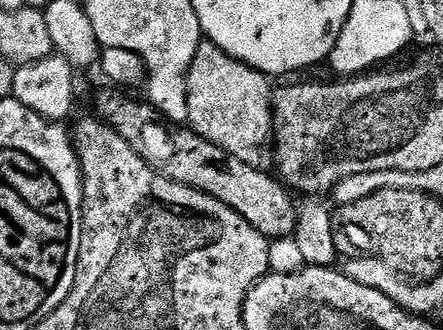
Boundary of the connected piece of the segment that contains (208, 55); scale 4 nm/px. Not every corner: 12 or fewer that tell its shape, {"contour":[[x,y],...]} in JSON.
{"contour":[[203,40],[186,76],[189,128],[261,166],[267,74]]}

